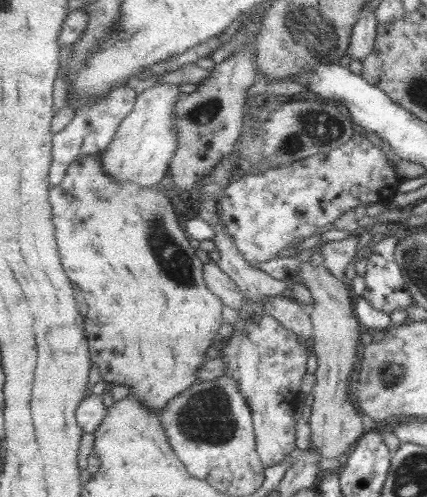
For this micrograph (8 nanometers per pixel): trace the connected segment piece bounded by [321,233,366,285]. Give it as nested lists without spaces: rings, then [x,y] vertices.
[[[355,233],[349,237],[324,243],[321,248],[322,256],[324,257],[324,267],[330,274],[333,274],[338,280],[350,284],[346,279],[346,266],[350,264],[356,255],[356,248],[359,244],[365,241],[366,234]]]

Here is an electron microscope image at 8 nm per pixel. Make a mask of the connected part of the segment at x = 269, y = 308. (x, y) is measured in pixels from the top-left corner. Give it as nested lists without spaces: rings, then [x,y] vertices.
[[[284,296],[265,298],[261,302],[265,311],[271,314],[278,323],[293,334],[309,339],[313,337],[309,309],[296,300]]]

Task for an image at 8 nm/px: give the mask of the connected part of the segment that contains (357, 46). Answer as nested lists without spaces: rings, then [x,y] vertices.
[[[367,4],[360,11],[349,40],[350,56],[353,60],[363,61],[374,48],[379,22],[376,20],[375,11],[366,10],[366,6]]]

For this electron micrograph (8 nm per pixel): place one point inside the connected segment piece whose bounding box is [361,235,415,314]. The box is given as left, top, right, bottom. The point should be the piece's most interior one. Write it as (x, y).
(386, 289)

